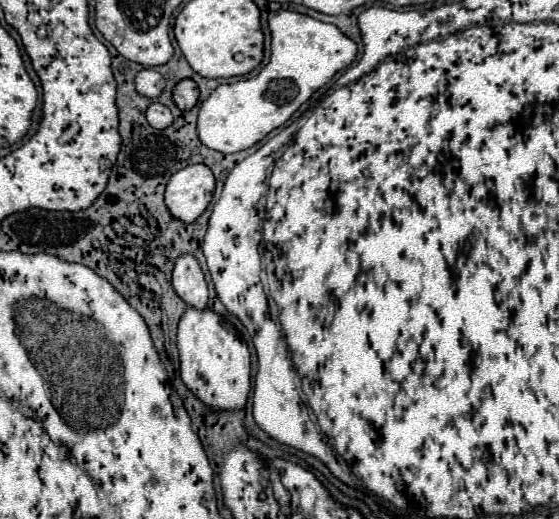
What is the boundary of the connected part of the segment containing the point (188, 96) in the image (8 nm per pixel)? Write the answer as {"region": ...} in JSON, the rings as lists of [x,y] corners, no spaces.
{"region":[[[183,79],[173,89],[173,101],[183,111],[191,109],[197,103],[197,97],[199,97],[199,89],[193,79]]]}

